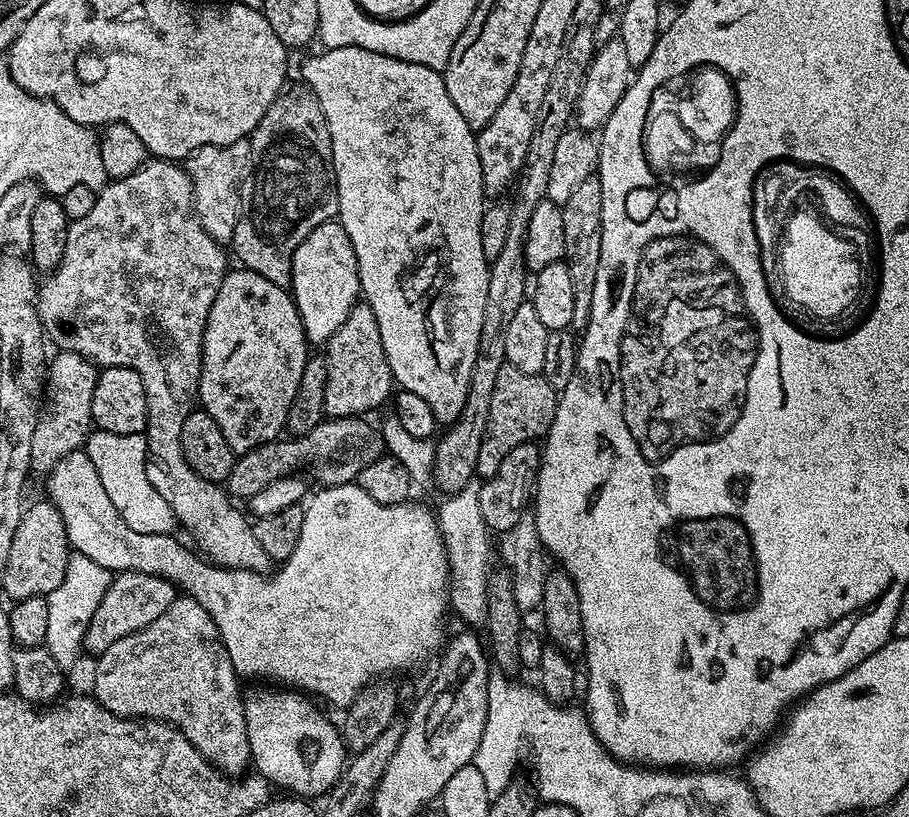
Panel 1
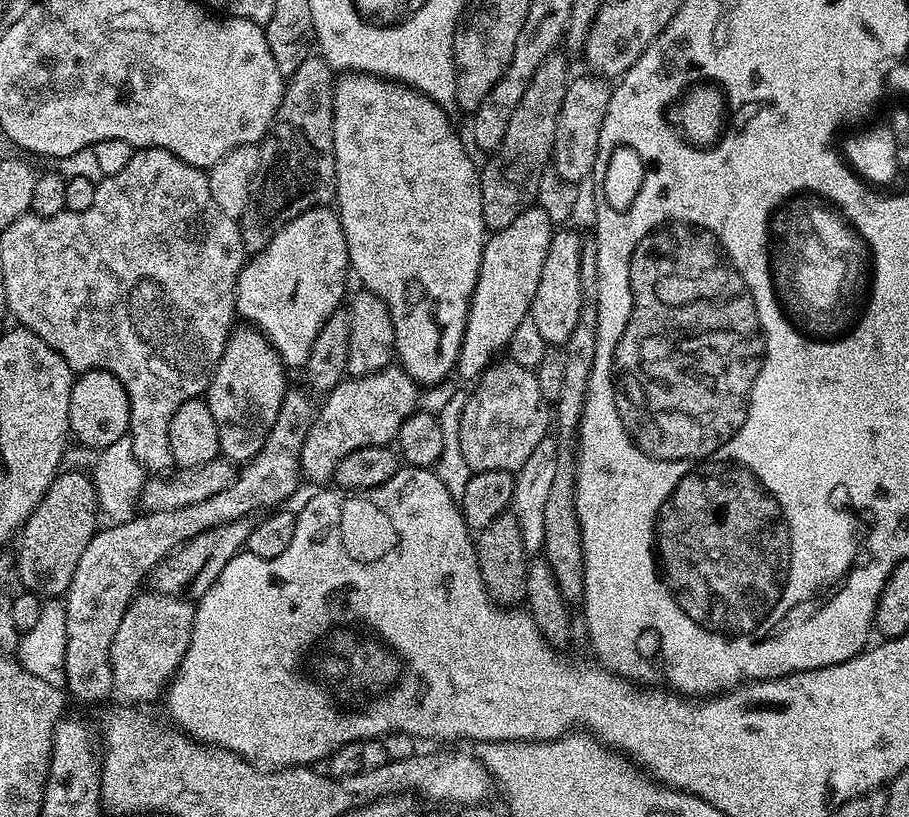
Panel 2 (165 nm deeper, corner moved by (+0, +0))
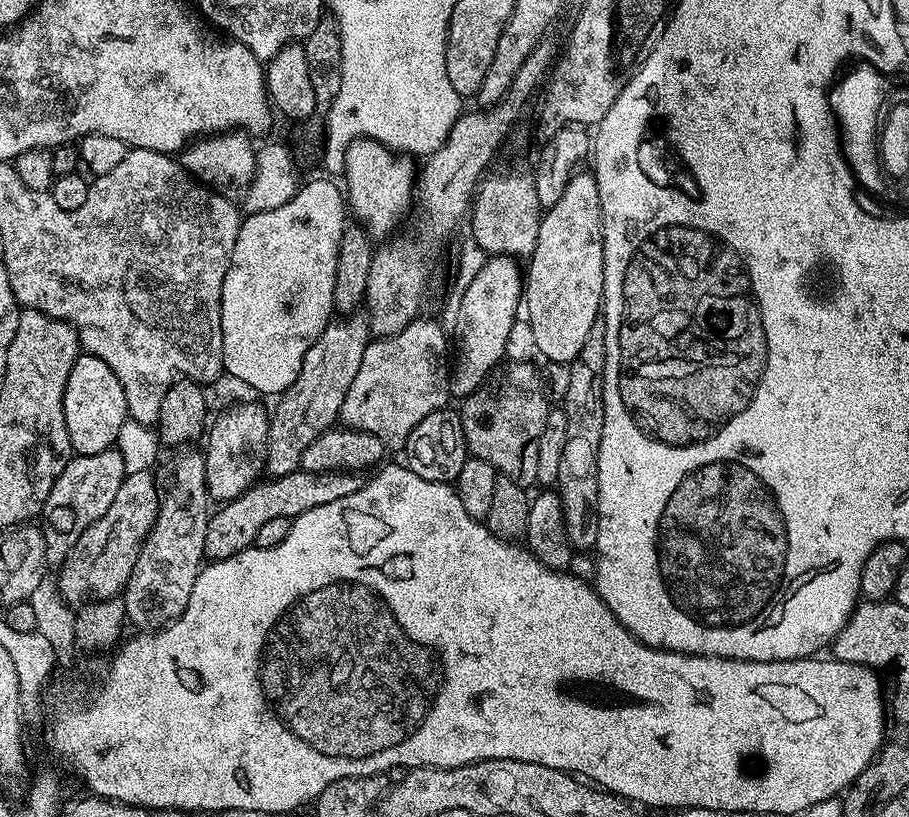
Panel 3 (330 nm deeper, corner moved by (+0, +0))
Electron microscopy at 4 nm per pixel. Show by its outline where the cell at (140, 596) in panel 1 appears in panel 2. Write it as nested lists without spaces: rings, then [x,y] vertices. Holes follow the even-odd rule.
[[[253,517],[238,518],[234,522],[226,522],[222,526],[216,526],[214,530],[206,530],[182,547],[175,548],[157,568],[152,570],[151,579],[156,580],[155,591],[163,596],[178,596],[181,598],[199,598],[214,586],[218,574],[226,570],[226,562],[234,558],[239,552],[245,551],[250,530],[252,529]]]

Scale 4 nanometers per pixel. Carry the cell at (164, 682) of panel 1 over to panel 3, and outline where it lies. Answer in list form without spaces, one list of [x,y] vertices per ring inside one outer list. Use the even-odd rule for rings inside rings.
[[[184,450],[180,457],[172,464],[172,469],[168,472],[168,480],[172,485],[169,486],[168,492],[163,493],[160,509],[156,515],[156,521],[154,522],[152,529],[146,538],[140,543],[140,549],[138,550],[138,558],[134,562],[134,570],[130,570],[130,578],[126,582],[122,593],[122,599],[124,601],[124,614],[129,625],[137,624],[137,629],[140,630],[155,630],[157,628],[163,628],[164,625],[170,623],[172,620],[176,620],[182,614],[182,610],[186,610],[186,602],[190,602],[190,590],[194,590],[194,582],[198,578],[202,567],[202,561],[205,559],[204,555],[204,542],[206,540],[206,526],[208,525],[208,517],[210,515],[210,501],[208,499],[208,487],[206,486],[206,470],[204,469],[204,453],[203,451],[196,450],[196,452],[188,452],[192,450]]]

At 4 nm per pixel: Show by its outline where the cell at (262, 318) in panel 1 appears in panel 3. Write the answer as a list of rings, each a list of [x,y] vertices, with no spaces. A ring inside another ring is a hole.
[[[232,404],[217,420],[215,417],[211,421],[206,432],[208,445],[202,448],[209,501],[223,502],[238,498],[261,479],[265,471],[269,419],[269,409],[260,404]]]

